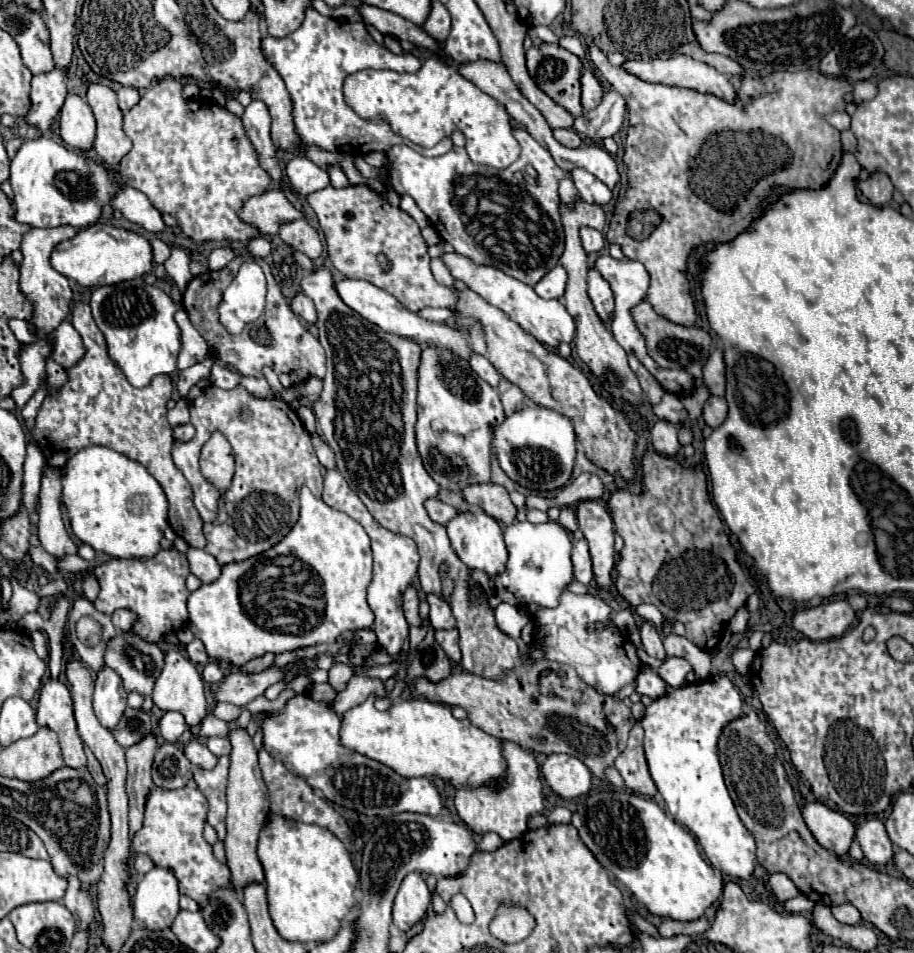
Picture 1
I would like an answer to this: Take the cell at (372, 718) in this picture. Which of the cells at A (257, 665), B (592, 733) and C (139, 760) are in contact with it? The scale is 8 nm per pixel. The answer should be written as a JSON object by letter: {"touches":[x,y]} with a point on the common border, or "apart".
{"A":"apart","B":{"touches":[482,729]},"C":"apart"}

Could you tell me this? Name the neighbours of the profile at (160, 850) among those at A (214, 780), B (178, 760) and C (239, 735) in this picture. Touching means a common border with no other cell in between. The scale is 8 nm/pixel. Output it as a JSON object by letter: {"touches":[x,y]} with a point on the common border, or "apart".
{"A":{"touches":[204,797]},"B":{"touches":[172,789]},"C":{"touches":[230,872]}}

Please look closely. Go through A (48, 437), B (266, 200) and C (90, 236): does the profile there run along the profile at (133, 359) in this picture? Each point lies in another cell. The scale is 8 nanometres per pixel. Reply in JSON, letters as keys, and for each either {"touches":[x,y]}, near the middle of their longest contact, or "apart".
{"A":{"touches":[115,361]},"B":"apart","C":{"touches":[118,282]}}

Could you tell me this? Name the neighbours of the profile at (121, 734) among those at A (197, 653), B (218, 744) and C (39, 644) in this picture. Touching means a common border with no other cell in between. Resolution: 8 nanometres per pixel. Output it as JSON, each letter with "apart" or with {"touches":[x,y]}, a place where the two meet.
{"A":"apart","B":"apart","C":"apart"}

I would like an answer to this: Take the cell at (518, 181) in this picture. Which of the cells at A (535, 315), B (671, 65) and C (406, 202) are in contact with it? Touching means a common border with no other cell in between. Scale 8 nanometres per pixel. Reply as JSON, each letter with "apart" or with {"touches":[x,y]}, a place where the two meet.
{"A":{"touches":[495,268]},"B":"apart","C":{"touches":[417,205]}}

